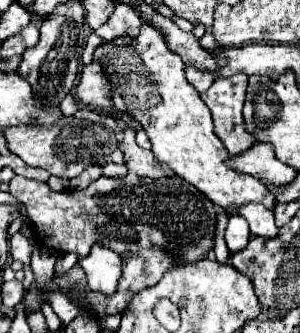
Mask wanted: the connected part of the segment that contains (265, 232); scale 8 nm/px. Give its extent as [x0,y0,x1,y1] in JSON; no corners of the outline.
[225,203,277,237]

